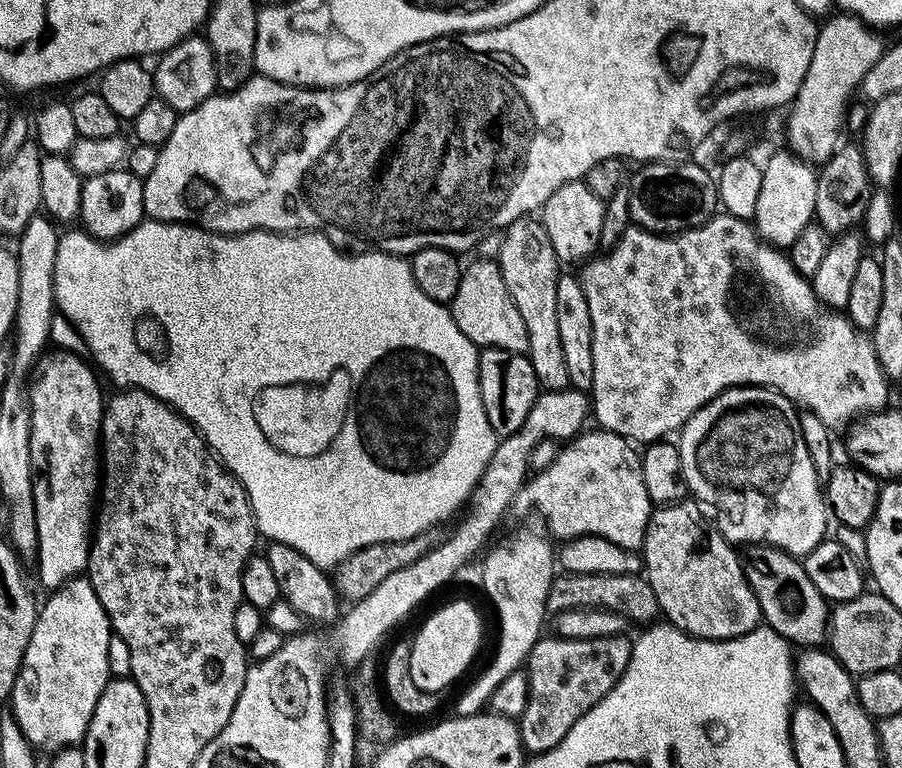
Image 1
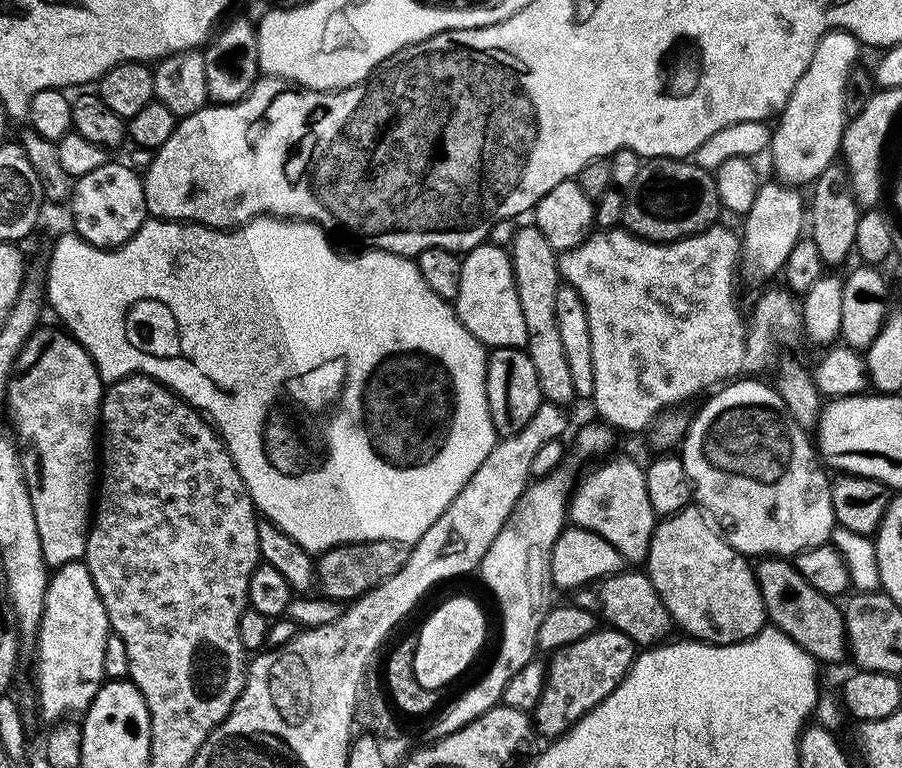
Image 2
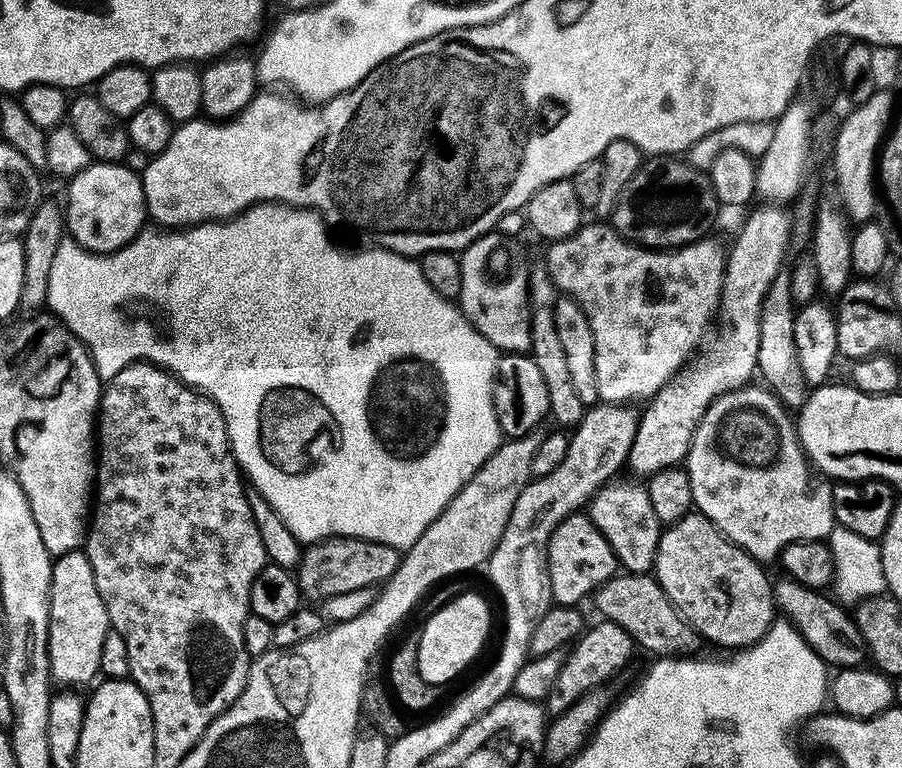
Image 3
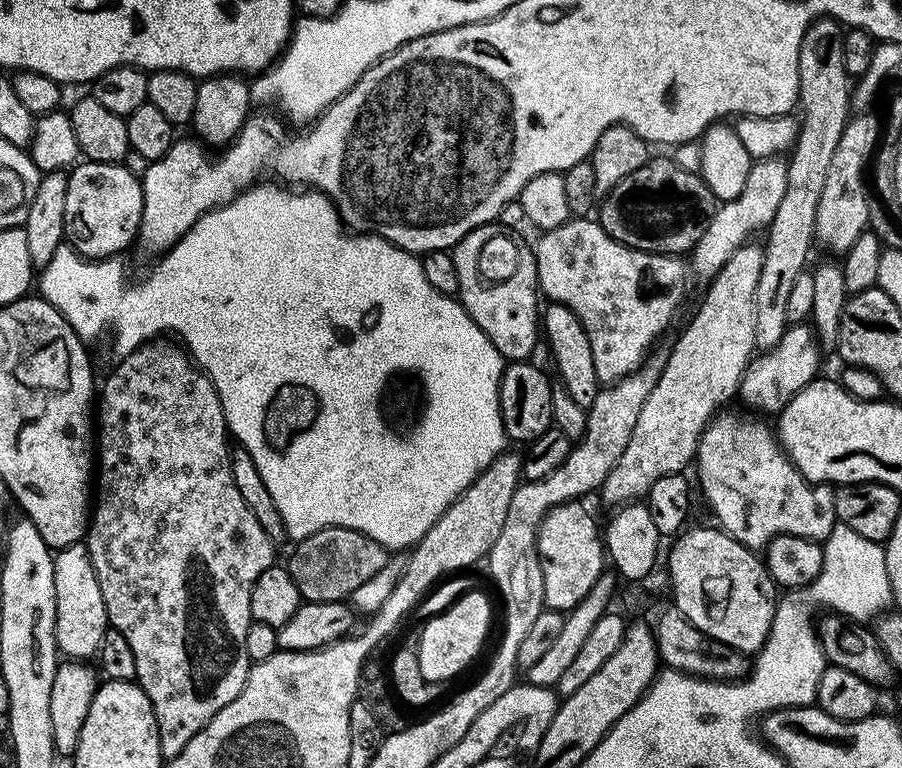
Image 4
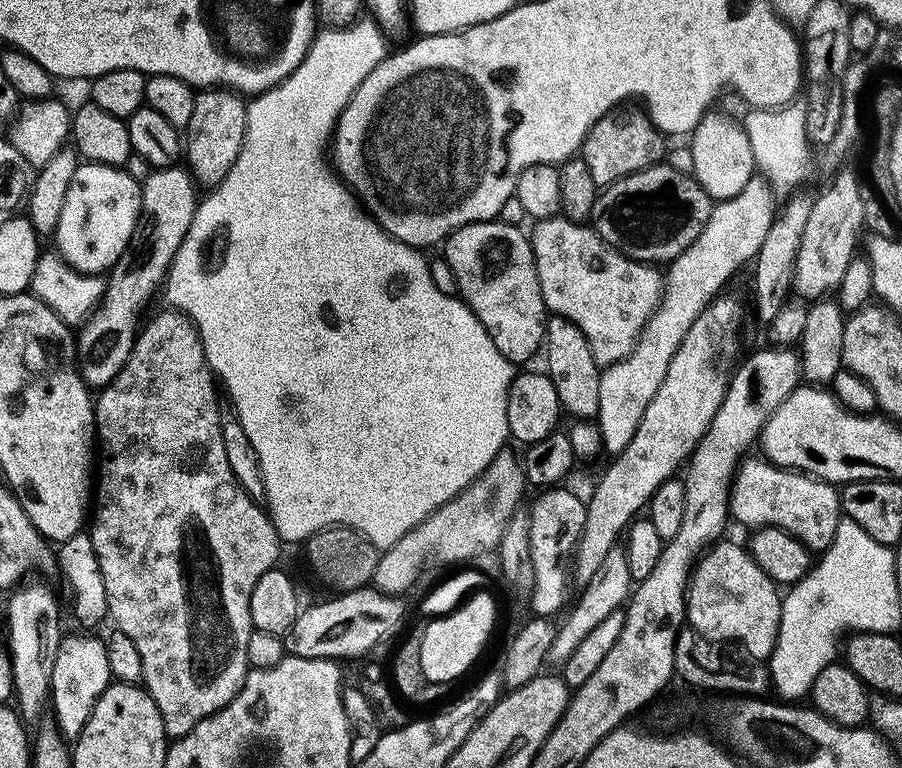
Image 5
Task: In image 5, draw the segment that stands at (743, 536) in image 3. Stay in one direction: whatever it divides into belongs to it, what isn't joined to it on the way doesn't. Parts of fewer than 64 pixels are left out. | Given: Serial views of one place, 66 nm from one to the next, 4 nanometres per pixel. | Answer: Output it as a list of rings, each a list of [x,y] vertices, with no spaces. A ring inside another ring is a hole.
[[[759,455],[751,456],[741,459],[736,475],[732,477],[728,498],[731,515],[756,516],[757,525],[782,528],[813,553],[823,554],[830,542],[834,542],[834,530],[838,530],[842,518],[837,485],[802,472],[779,468]]]

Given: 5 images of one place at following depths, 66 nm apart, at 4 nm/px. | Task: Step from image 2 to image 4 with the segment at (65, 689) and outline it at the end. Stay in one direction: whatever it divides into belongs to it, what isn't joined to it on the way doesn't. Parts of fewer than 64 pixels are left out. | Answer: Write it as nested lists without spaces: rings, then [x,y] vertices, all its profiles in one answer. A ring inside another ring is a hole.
[[[87,543],[71,544],[54,556],[54,598],[56,599],[56,646],[65,657],[84,662],[100,651],[102,634],[110,627],[102,590],[90,562]]]

